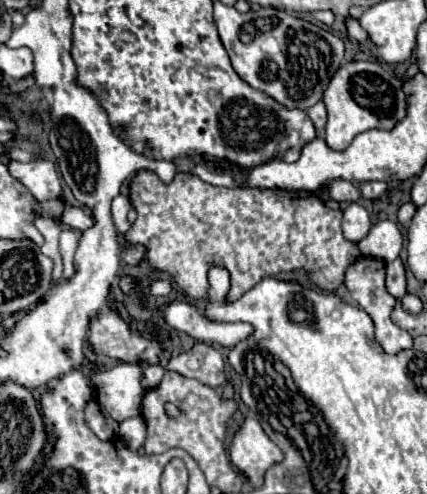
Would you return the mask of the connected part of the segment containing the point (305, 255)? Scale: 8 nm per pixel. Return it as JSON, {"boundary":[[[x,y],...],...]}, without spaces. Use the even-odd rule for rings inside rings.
{"boundary":[[[140,170],[130,182],[130,202],[136,208],[138,218],[126,234],[126,240],[144,244],[148,248],[148,264],[160,272],[168,272],[170,278],[194,300],[208,298],[208,270],[212,266],[230,272],[226,302],[234,302],[262,278],[292,270],[310,272],[310,280],[318,288],[334,292],[344,284],[348,266],[360,258],[358,246],[342,236],[342,212],[330,210],[314,192],[290,192],[280,188],[220,188],[188,174],[176,174],[170,184],[164,184],[154,172]]]}

